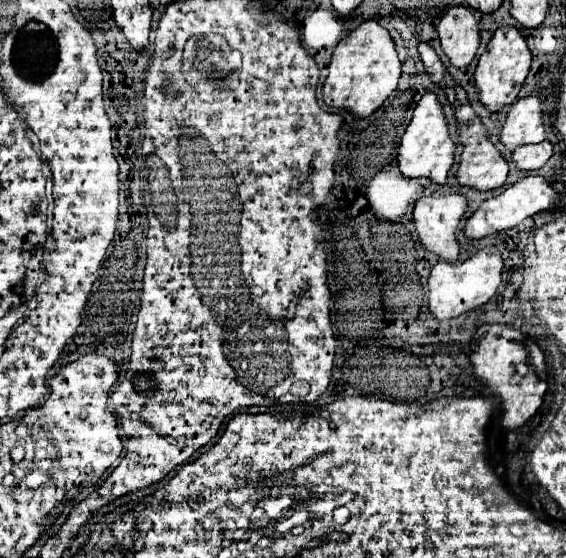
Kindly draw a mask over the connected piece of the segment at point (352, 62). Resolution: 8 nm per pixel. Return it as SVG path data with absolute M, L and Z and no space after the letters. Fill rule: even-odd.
M367 19L335 47L329 75L323 83L323 101L331 107L347 109L357 117L367 117L397 89L399 75L401 61L395 51L395 41L379 21Z

